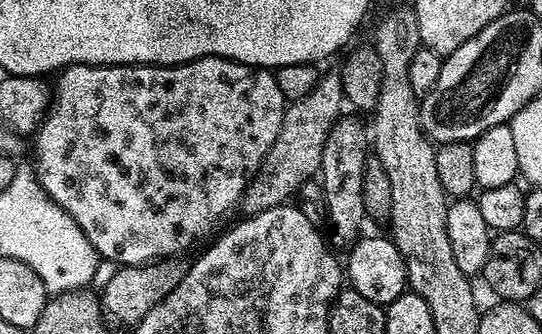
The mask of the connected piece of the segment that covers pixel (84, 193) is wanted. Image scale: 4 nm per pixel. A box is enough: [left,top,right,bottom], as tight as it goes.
[31,56,287,266]

